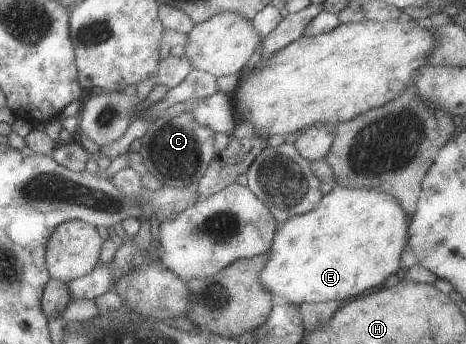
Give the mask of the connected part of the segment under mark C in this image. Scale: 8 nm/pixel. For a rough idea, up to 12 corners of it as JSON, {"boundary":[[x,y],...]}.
{"boundary":[[191,110],[155,120],[140,153],[164,185],[199,185],[218,157]]}

